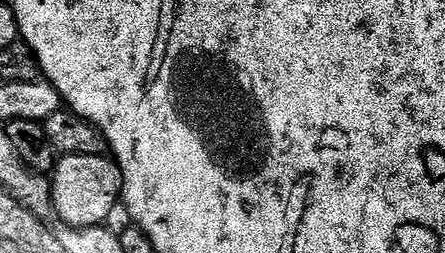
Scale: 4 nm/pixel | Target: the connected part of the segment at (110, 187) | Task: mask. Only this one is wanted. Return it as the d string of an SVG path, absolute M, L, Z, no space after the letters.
M62 155L56 161L49 178L51 184L51 205L54 217L63 221L64 227L84 230L90 226L103 226L106 218L115 210L115 202L121 198L121 175L119 167L110 157Z

